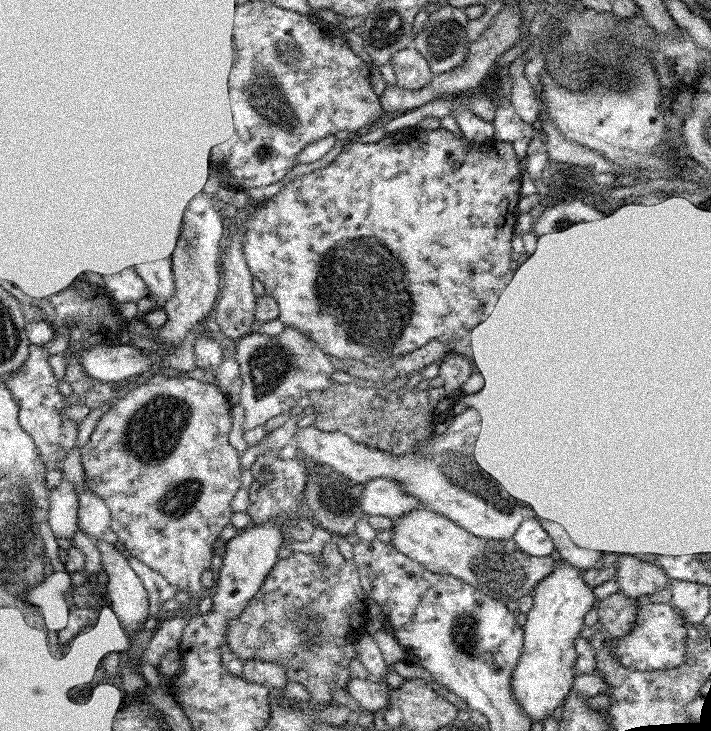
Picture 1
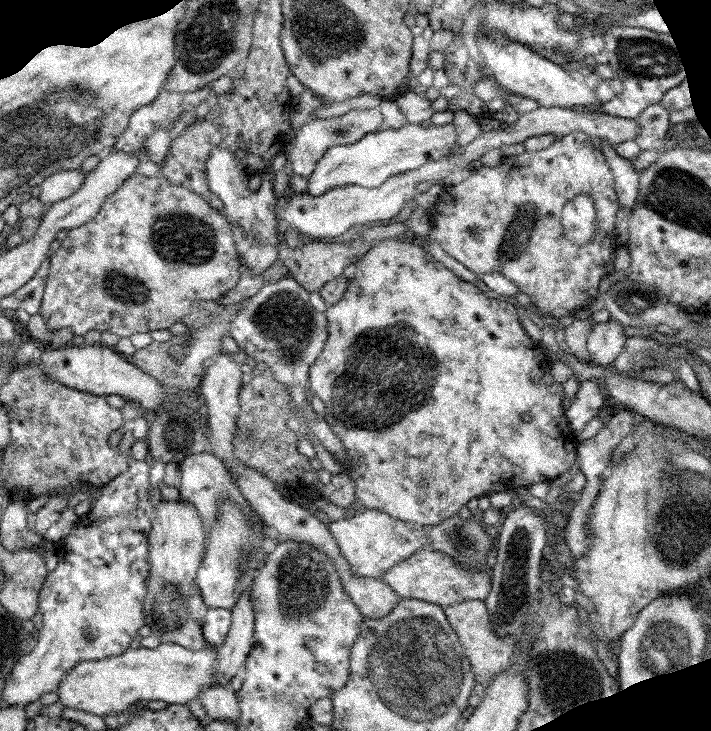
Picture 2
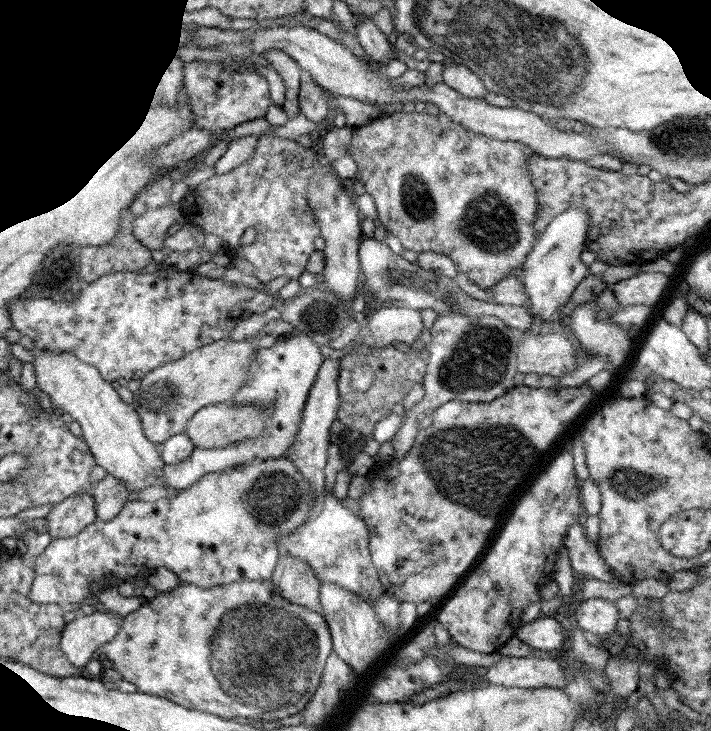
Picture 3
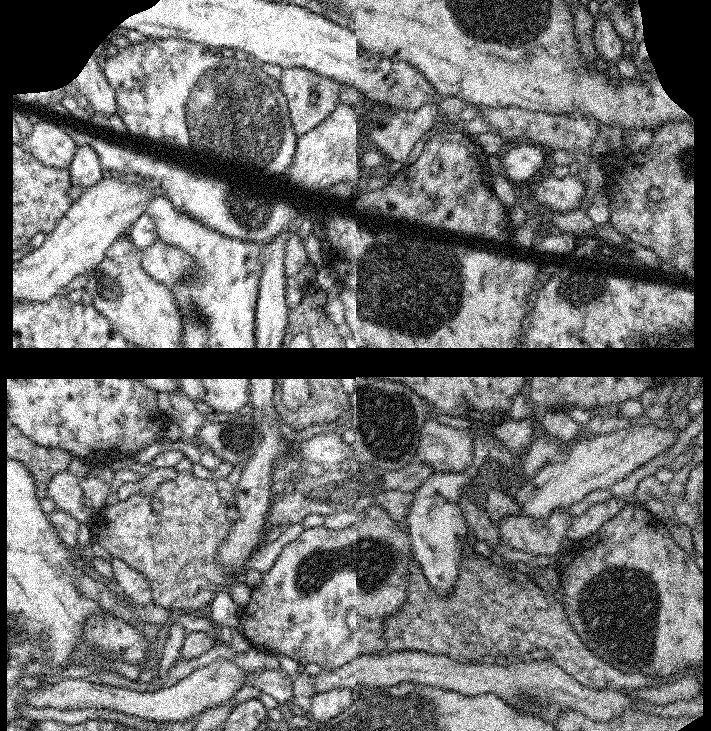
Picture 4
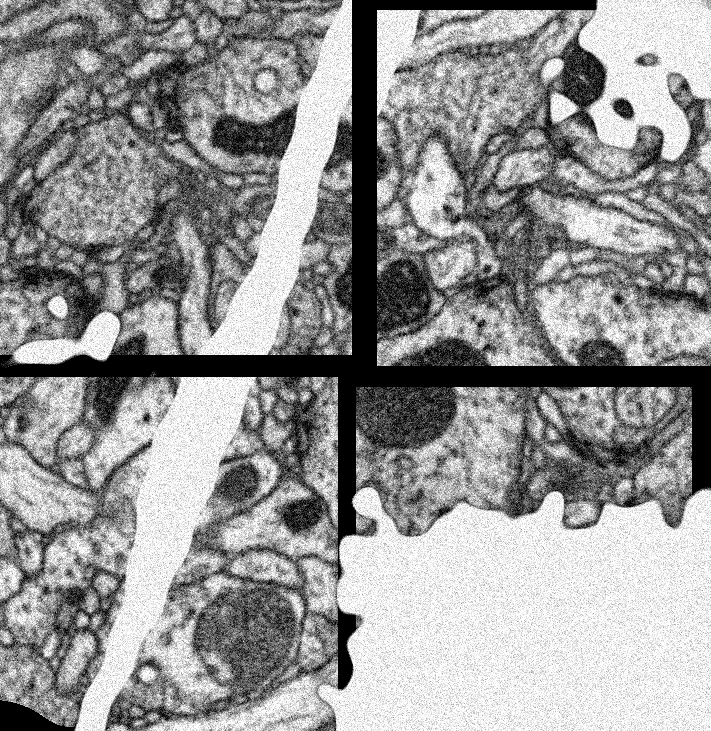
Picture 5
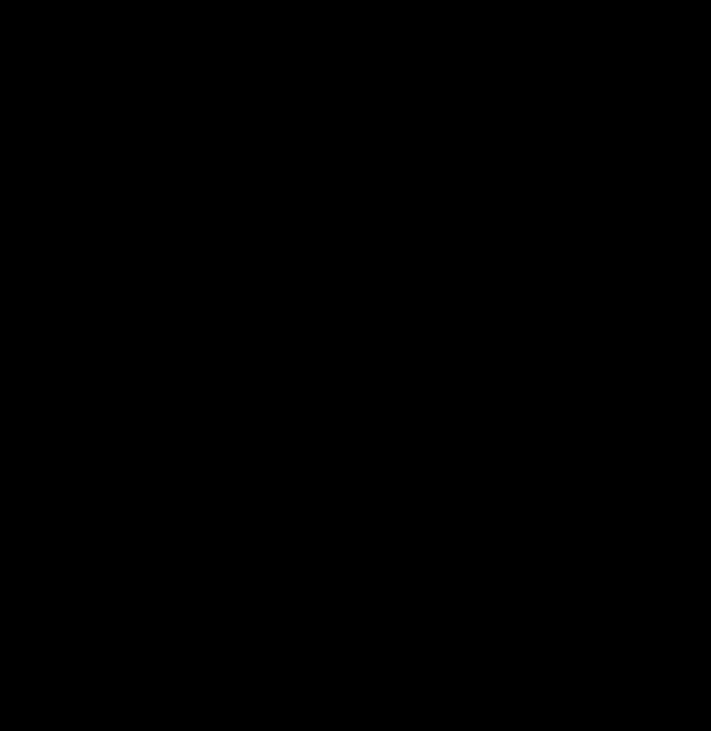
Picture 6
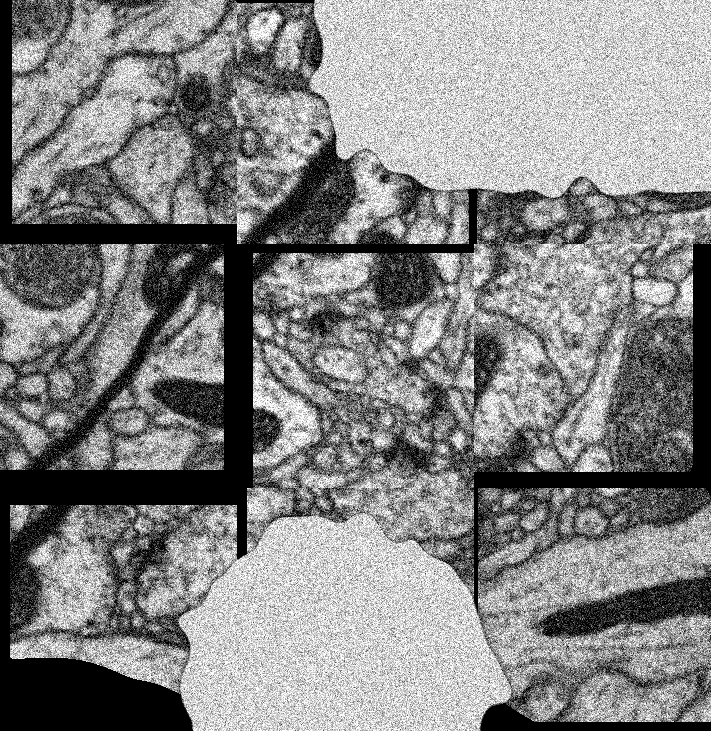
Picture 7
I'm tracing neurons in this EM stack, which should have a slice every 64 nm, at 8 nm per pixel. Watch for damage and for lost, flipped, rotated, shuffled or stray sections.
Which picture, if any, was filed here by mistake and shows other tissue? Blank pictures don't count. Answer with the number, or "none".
none

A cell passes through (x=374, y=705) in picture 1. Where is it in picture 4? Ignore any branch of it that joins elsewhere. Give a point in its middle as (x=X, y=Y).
(x=65, y=489)

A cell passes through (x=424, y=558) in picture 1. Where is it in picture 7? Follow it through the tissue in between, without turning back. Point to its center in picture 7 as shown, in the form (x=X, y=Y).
(x=151, y=460)

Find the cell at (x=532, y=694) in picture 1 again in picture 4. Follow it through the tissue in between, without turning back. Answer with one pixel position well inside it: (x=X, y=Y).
(x=89, y=225)

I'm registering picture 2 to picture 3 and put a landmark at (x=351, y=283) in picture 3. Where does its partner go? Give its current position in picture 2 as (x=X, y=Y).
(x=163, y=392)

